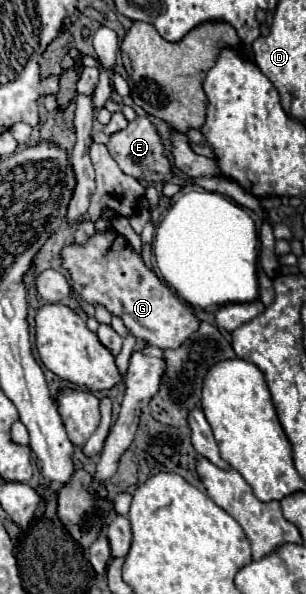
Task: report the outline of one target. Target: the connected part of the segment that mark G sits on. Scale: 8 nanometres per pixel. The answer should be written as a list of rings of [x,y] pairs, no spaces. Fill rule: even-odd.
[[[96,233],[84,247],[64,247],[62,259],[62,265],[70,271],[74,289],[80,297],[88,303],[100,303],[110,313],[120,315],[134,337],[160,349],[178,349],[192,333],[198,331],[200,319],[194,315],[192,307],[182,303],[170,287],[144,265],[120,233]]]

